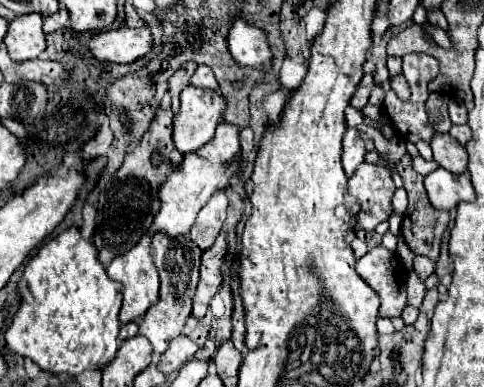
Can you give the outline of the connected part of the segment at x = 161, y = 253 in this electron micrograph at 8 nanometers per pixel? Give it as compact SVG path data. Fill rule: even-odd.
M160 232L152 238L150 252L152 252L154 264L158 268L162 288L160 288L158 304L154 304L152 310L148 314L144 314L144 318L142 318L140 334L146 336L150 340L150 344L154 346L154 360L156 360L162 352L166 352L168 344L182 334L184 324L192 314L192 298L194 298L196 286L198 286L198 266L200 266L202 250L196 248L196 244L192 244L192 240L188 240L188 236L180 236L180 238L172 240Z

